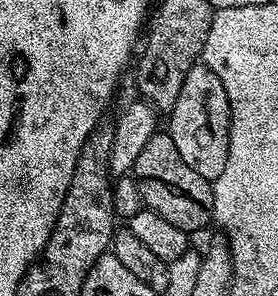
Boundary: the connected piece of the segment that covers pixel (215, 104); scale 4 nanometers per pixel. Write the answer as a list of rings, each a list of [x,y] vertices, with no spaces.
[[[199,61],[195,64],[185,76],[184,86],[180,89],[180,95],[177,96],[176,103],[170,110],[168,117],[170,117],[170,125],[166,127],[167,132],[174,139],[184,163],[211,183],[219,178],[228,161],[231,119],[230,100],[220,77],[203,62]]]

